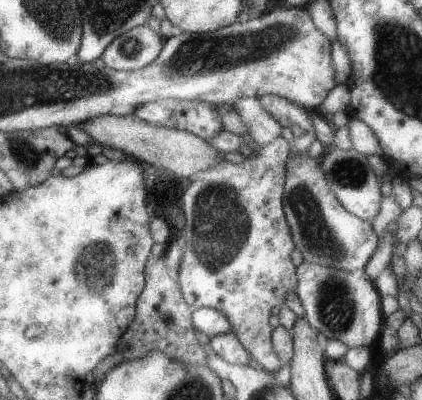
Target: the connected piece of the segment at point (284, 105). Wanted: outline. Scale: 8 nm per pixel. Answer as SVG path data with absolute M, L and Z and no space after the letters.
M264 95L258 98L260 105L281 127L292 132L293 141L290 143L293 151L307 151L310 143L316 140L312 126L312 115L292 101L276 95Z

